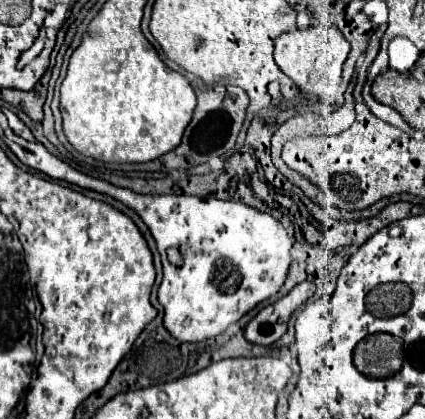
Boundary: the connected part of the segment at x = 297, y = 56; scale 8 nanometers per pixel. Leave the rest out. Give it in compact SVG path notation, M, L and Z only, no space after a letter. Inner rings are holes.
M314 25L304 31L296 29L292 33L284 33L274 41L274 61L276 65L294 81L294 85L300 91L314 93L322 99L328 99L336 93L340 81L342 81L342 65L350 53L348 41L340 37L338 29L334 25Z

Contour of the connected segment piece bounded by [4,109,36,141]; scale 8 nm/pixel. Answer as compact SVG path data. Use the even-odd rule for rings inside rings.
M4 109L4 115L8 117L8 125L10 125L10 129L12 129L18 137L22 137L22 139L26 139L26 141L36 141L34 135L30 133L30 129L18 119L18 115L14 115L10 109Z

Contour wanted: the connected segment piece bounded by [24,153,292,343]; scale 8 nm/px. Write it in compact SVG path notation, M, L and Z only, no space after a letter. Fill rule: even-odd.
M50 153L42 163L24 165L38 169L56 181L106 193L142 217L162 255L164 279L158 289L158 301L164 307L164 327L178 341L198 343L224 333L228 325L236 323L260 301L276 295L286 281L292 263L292 241L280 221L268 213L256 211L244 203L194 195L140 195L88 177ZM168 247L178 247L182 251L182 267L176 267L166 259Z

